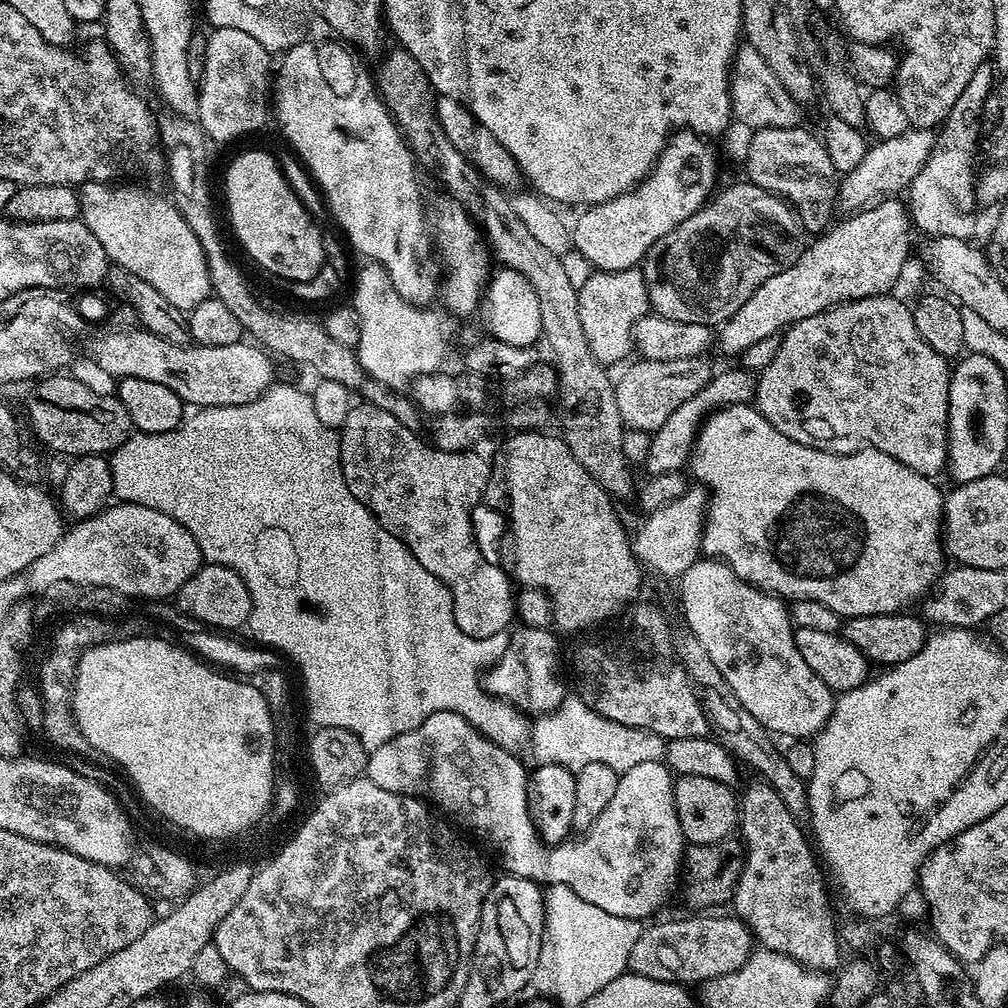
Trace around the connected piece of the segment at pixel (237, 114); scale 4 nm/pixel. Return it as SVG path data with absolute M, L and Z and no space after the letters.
M220 27L208 35L206 67L198 86L197 121L212 141L228 142L260 129L270 116L271 53L242 30Z

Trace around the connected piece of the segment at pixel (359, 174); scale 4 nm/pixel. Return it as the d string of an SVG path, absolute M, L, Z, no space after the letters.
M308 38L283 53L284 61L274 72L274 120L276 116L281 134L324 191L337 226L352 243L351 251L361 252L365 261L380 264L390 274L394 290L406 302L431 305L431 300L438 296L438 276L427 268L430 236L426 231L426 200L424 204L420 180L416 177L416 158L381 100L370 72L360 68L343 43L335 43Z

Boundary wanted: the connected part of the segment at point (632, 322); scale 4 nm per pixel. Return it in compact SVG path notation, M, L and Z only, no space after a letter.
M643 267L627 268L621 272L591 273L578 288L578 318L582 318L584 333L592 356L605 366L616 364L619 360L627 361L628 343L633 343L640 319L649 315L648 287Z

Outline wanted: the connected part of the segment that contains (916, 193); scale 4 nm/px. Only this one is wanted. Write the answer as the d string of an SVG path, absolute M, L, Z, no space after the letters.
M988 62L974 70L974 78L970 78L958 102L954 102L954 110L950 110L936 132L936 144L930 150L930 158L926 158L926 166L918 170L914 182L906 190L906 207L915 231L917 228L920 232L928 232L924 234L932 238L949 236L959 240L968 240L976 232L978 201L972 158L976 154L976 143L982 140L982 117L988 106L988 97L994 92L992 76L994 68Z

